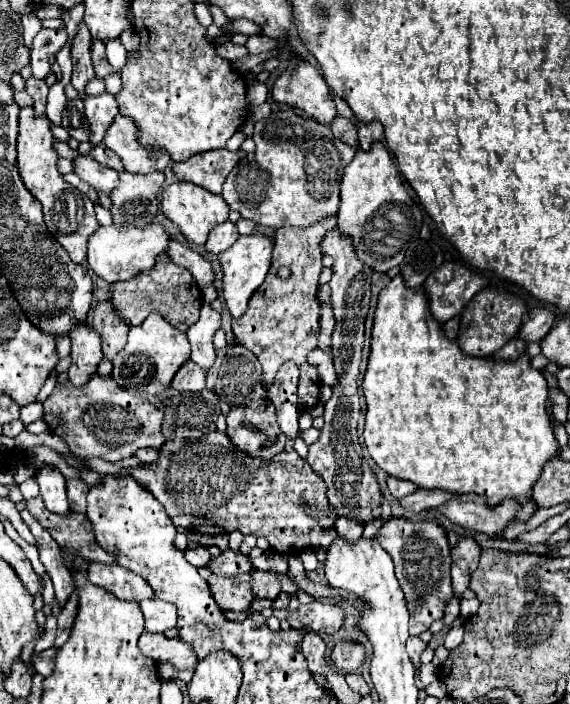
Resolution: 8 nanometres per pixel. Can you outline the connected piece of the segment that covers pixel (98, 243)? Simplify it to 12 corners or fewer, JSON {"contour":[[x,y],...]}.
{"contour":[[162,225],[100,227],[86,265],[106,283],[154,267]]}

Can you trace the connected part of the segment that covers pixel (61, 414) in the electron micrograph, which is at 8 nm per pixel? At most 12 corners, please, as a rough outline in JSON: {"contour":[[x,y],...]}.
{"contour":[[92,375],[58,385],[48,431],[80,457],[160,449],[162,411]]}

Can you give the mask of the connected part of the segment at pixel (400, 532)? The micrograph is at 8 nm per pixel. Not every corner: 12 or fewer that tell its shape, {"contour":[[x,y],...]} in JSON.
{"contour":[[390,519],[376,537],[394,561],[410,635],[452,599],[438,521]]}

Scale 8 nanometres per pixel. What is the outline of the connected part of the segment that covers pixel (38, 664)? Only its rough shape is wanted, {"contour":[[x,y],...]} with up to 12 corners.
{"contour":[[58,647],[34,657],[34,669],[42,677],[52,675]]}

